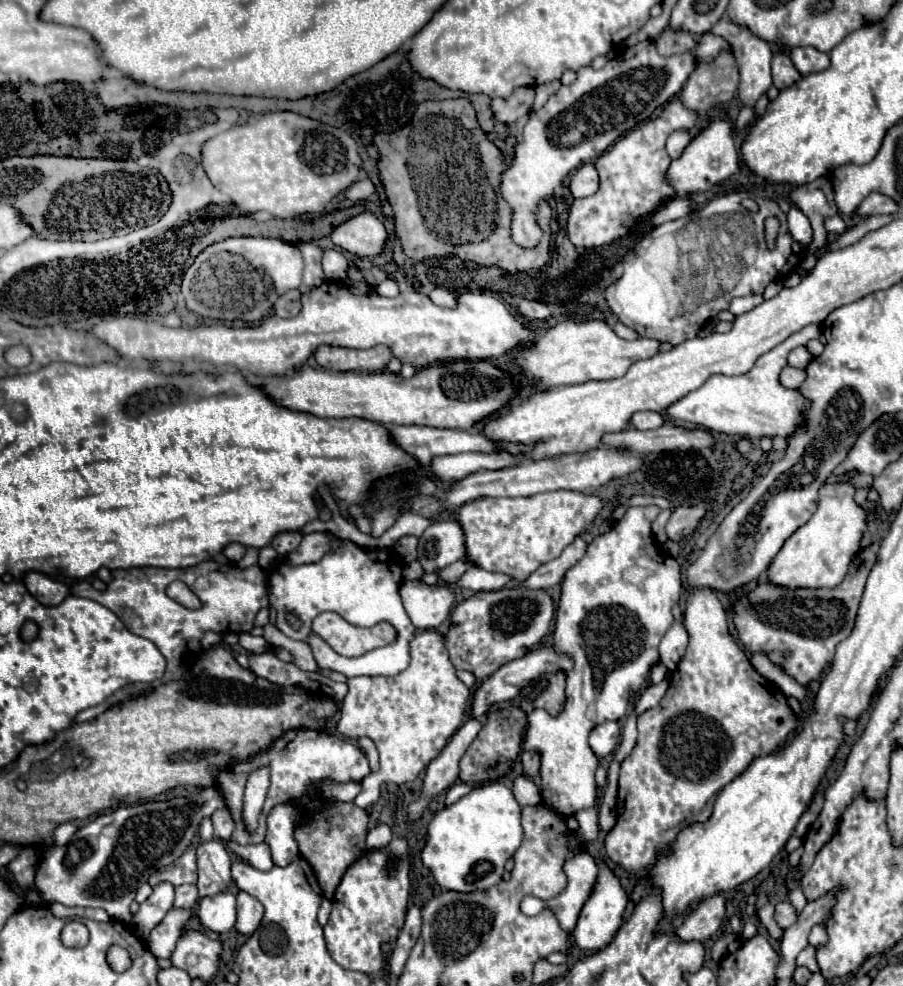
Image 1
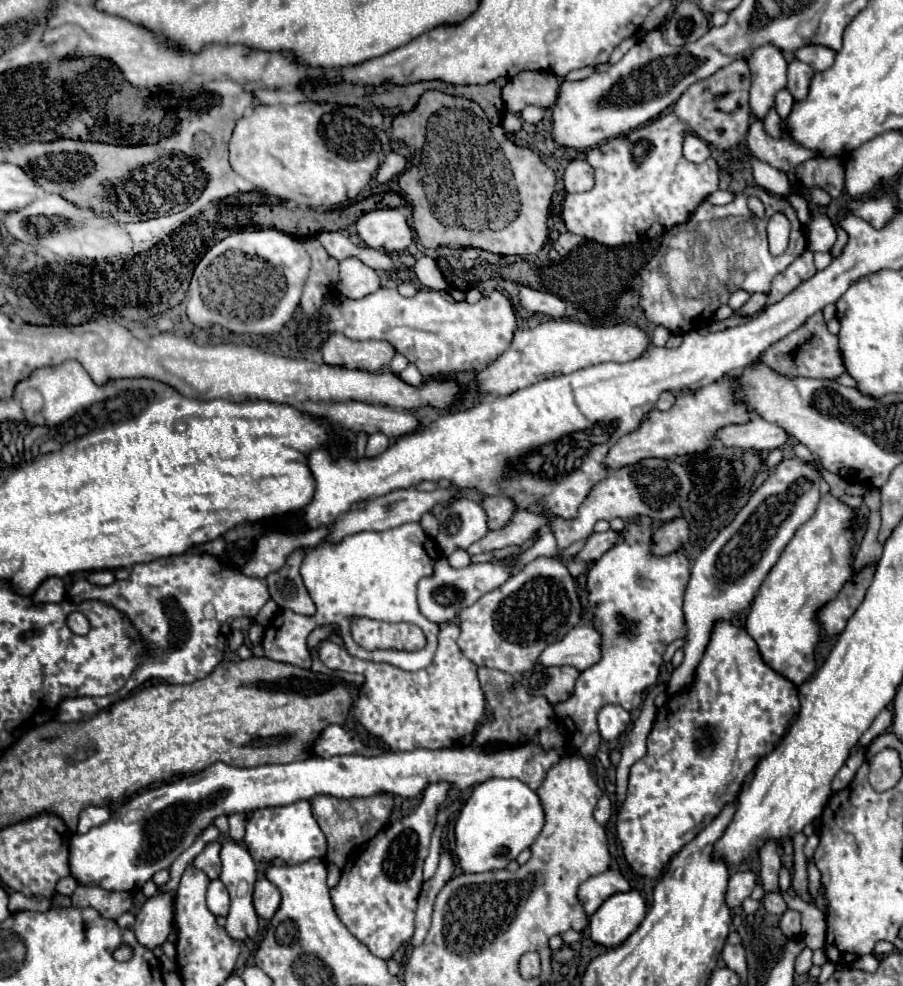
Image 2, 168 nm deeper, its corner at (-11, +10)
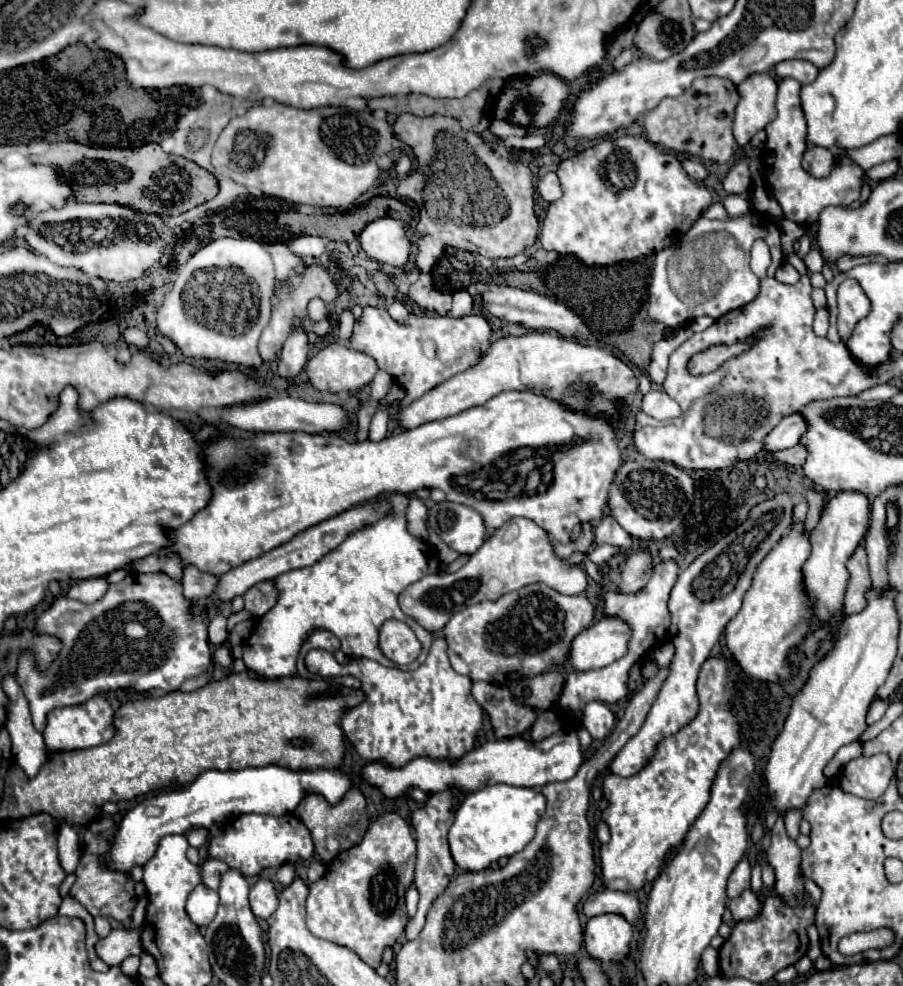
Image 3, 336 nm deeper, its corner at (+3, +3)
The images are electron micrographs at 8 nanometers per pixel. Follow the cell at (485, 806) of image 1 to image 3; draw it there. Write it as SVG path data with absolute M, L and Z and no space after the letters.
M492 785L470 793L456 811L448 841L456 865L464 871L482 871L500 857L522 851L536 833L536 823L546 811L546 799L538 789Z

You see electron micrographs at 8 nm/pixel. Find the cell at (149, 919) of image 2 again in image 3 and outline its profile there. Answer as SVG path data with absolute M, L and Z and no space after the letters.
M114 929L108 937L100 939L96 943L96 955L102 959L106 965L120 965L128 955L140 955L142 945L140 945L140 929L130 931L130 929Z

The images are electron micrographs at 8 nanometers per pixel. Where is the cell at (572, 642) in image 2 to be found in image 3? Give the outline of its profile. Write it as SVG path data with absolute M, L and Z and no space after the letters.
M604 619L584 629L570 647L568 671L602 669L626 655L630 643L630 625L622 619Z

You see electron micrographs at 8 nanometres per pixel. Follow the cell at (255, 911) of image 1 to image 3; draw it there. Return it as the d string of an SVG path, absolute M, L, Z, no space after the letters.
M260 879L252 889L250 889L250 905L256 917L268 919L276 907L278 907L278 889L272 881Z

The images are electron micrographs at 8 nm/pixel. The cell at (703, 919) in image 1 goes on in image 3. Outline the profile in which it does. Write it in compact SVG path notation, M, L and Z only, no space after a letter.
M742 859L728 879L728 897L738 897L744 889L750 889L750 861Z

